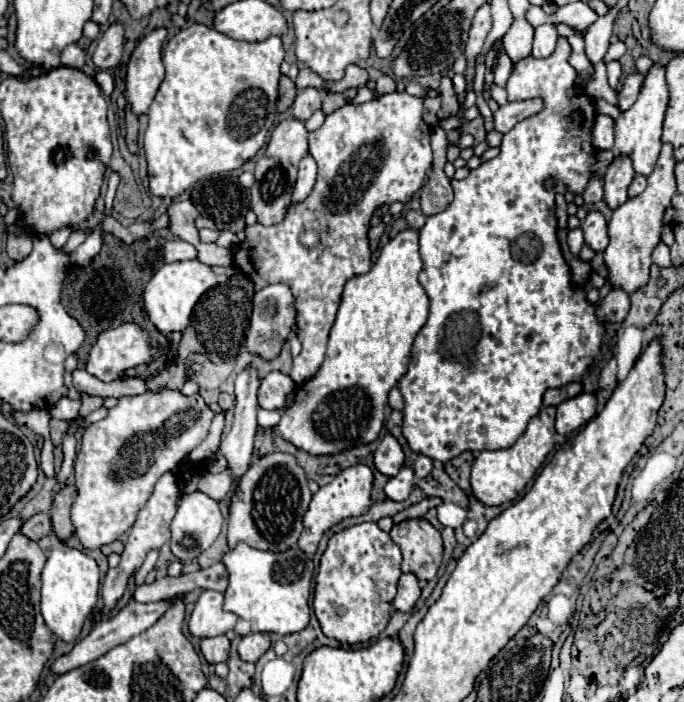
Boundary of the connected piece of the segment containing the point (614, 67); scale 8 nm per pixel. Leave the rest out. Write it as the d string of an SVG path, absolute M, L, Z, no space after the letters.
M619 61L607 63L607 77L609 77L609 85L615 89L617 83L619 83L619 77L621 77L621 65L619 65Z

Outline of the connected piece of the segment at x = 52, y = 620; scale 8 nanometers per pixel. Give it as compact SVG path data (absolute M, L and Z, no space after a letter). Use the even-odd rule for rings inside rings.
M61 545L51 549L49 559L41 573L41 613L47 627L53 631L55 637L63 641L73 641L81 633L83 621L91 615L97 593L100 588L100 570L93 557L87 553Z

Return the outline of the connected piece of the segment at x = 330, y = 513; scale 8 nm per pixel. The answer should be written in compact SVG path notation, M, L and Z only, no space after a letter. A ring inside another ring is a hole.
M367 465L349 467L347 471L341 471L331 483L323 485L313 495L309 509L303 517L303 533L299 537L299 549L307 553L307 557L313 557L317 551L317 543L327 529L331 529L335 523L339 523L345 517L363 515L363 511L367 511L367 507L371 505L371 485L373 485L373 473Z

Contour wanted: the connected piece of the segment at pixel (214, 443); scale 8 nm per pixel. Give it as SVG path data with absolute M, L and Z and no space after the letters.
M223 413L215 415L215 419L213 419L213 423L211 423L211 429L209 429L207 439L205 439L205 441L195 449L195 451L191 451L191 453L189 453L189 457L191 457L193 461L207 459L207 457L213 457L213 455L215 455L215 451L217 451L217 447L219 447L219 439L221 439L223 425L225 425L225 415L223 415Z

